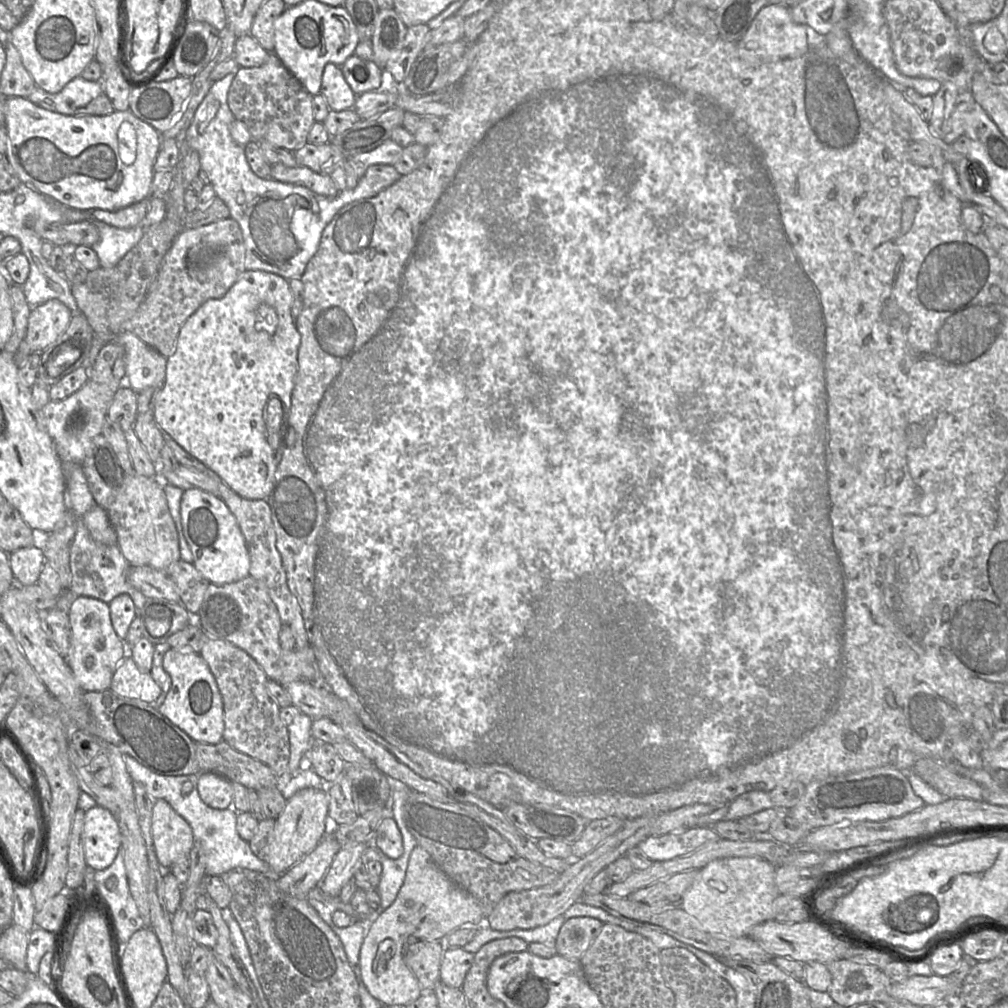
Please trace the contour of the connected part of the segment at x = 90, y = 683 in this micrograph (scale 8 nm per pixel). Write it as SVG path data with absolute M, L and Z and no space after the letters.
M79 596L68 611L71 627L70 647L66 661L82 690L103 691L109 688L112 675L127 653L127 645L115 632L108 603Z

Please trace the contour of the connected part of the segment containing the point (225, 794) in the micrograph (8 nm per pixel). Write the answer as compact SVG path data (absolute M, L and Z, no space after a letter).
M200 772L195 786L201 800L209 807L219 810L231 808L233 786L225 777L212 772Z

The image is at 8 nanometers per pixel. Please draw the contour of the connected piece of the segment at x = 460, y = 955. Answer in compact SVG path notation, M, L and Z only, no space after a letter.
M447 948L442 956L439 981L446 986L461 988L474 961L475 953L462 948Z

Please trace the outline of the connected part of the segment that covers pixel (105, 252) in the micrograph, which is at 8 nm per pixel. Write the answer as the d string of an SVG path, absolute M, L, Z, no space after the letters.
M94 222L99 231L99 240L92 248L97 253L100 266L115 266L143 237L142 222L132 228L119 229L102 222Z

